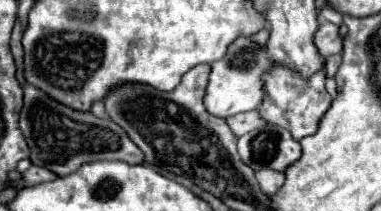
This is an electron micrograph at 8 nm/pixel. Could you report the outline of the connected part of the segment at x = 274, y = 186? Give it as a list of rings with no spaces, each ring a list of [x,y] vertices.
[[[260,169],[256,173],[256,179],[260,183],[260,189],[264,193],[276,193],[282,185],[284,185],[284,179],[286,175],[282,171],[272,171],[272,169]]]

